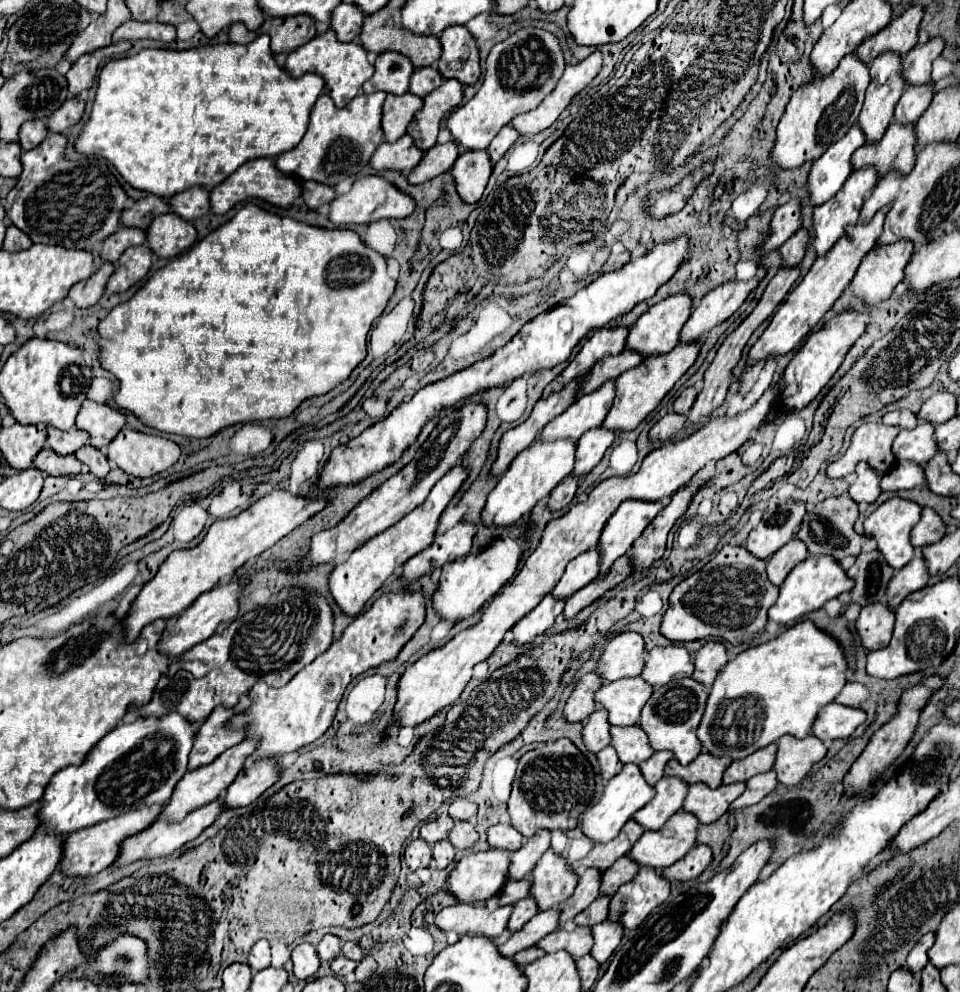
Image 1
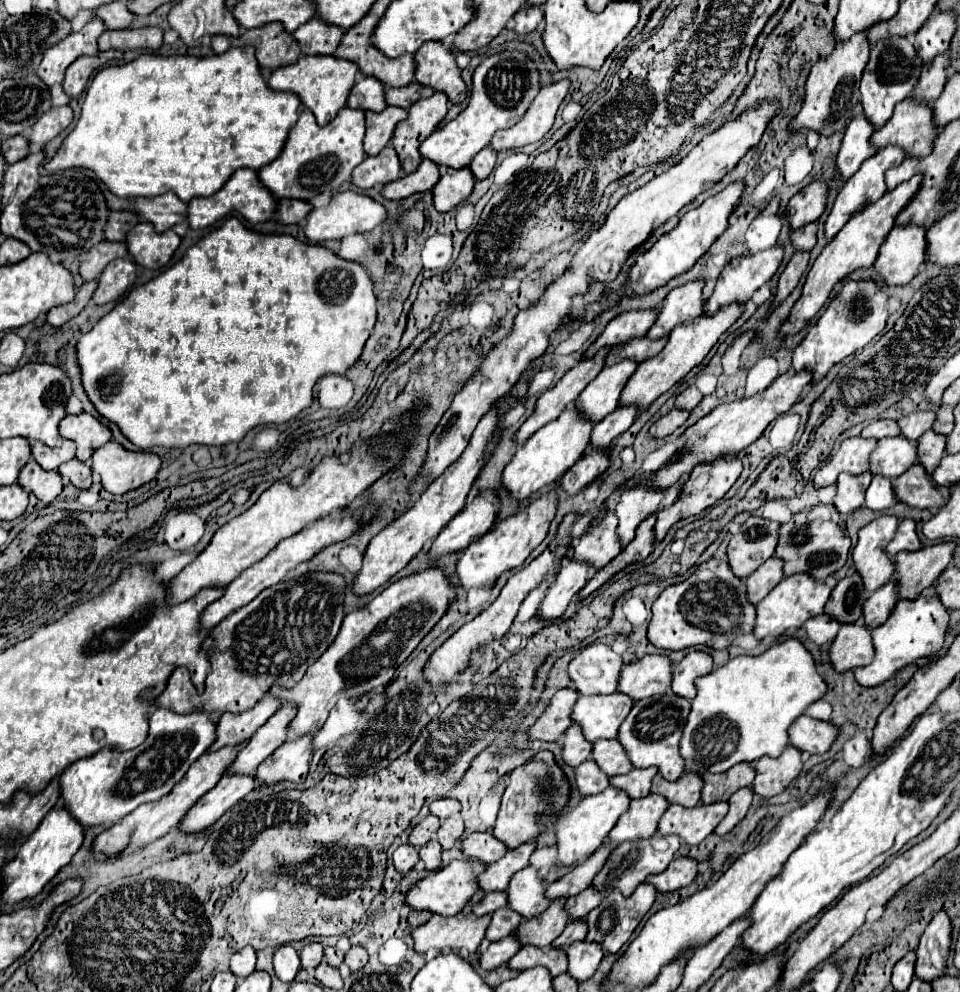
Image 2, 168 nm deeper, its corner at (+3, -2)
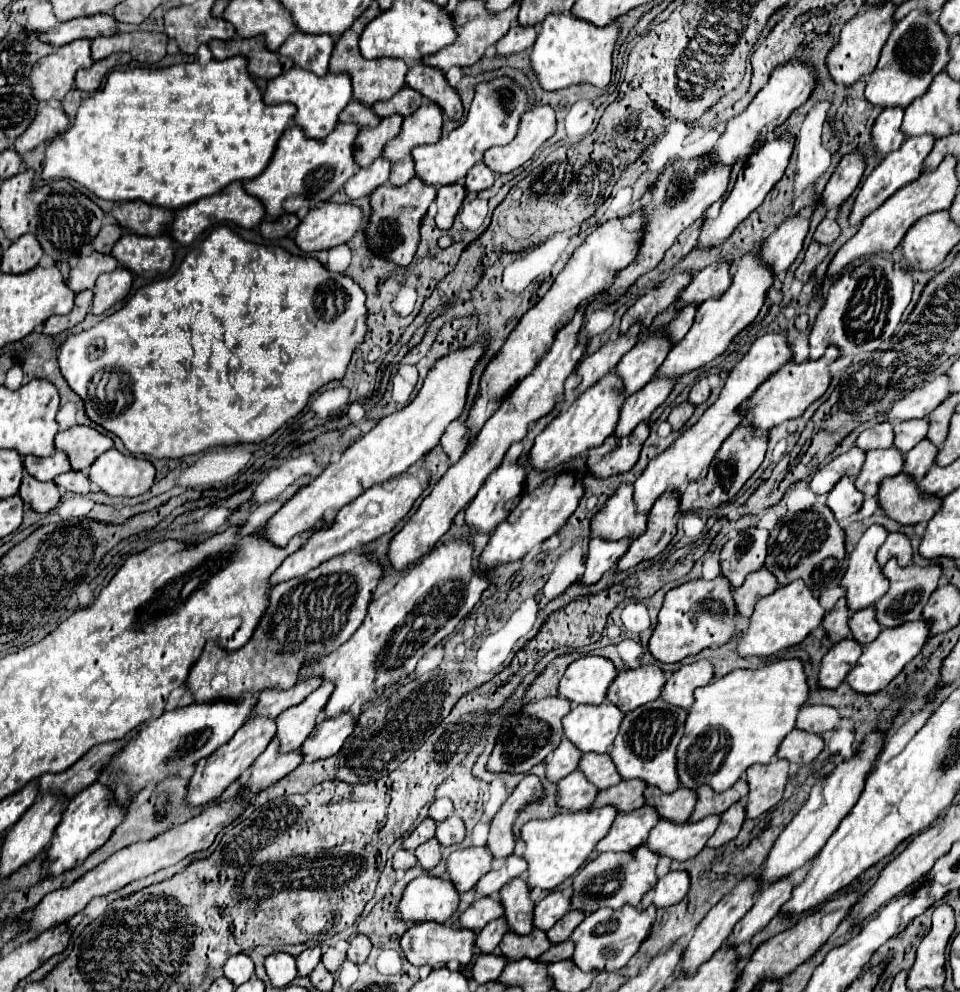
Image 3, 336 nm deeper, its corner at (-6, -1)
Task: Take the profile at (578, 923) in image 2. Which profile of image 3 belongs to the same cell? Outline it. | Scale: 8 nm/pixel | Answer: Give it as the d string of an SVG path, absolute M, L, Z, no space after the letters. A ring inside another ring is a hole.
M562 942L560 946L552 946L546 954L542 954L538 960L544 964L554 964L554 962L562 962L568 960L572 956L572 942Z

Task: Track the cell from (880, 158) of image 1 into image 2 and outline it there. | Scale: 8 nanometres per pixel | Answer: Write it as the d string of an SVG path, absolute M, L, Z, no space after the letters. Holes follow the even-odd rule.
M905 99L895 107L885 127L871 135L871 145L875 149L895 145L907 157L927 157L935 133L935 127L931 127L931 107Z

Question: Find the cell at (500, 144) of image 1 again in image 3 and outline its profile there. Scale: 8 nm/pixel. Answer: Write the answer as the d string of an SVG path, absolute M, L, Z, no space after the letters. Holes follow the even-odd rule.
M482 162L476 164L464 178L464 188L466 192L482 192L494 184L494 174L484 166Z

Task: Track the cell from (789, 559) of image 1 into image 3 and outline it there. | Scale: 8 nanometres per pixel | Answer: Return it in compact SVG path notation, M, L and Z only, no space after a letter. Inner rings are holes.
M758 570L746 576L744 584L734 590L734 602L736 602L736 612L744 618L750 618L752 606L756 604L758 598L764 598L776 590L776 578L768 574L768 570Z

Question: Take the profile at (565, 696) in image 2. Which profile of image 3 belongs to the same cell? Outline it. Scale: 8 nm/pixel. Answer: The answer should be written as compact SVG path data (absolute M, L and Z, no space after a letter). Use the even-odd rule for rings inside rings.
M544 698L528 702L518 714L510 716L508 722L502 724L502 730L496 738L496 746L486 762L488 772L508 772L508 774L528 774L528 770L540 764L562 740L562 718L570 712L570 702L564 698Z

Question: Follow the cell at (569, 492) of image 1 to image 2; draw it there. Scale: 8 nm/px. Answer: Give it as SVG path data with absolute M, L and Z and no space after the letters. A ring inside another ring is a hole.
M589 449L579 463L575 463L563 477L561 477L561 489L569 495L577 495L583 487L587 487L597 475L601 475L609 467L609 459L603 451Z

